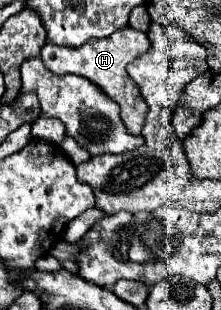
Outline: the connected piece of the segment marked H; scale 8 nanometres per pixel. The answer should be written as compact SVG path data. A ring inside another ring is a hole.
M127 25L125 29L119 29L117 33L105 37L105 39L93 39L93 41L87 41L85 45L81 45L81 47L59 47L59 45L53 45L53 43L45 43L43 49L41 49L41 61L45 63L45 67L49 71L53 71L57 75L73 73L73 75L87 77L91 83L95 83L103 93L107 93L119 105L119 109L121 109L119 115L121 115L125 127L129 129L129 133L131 135L141 135L143 121L145 121L145 115L147 115L147 105L141 99L133 79L129 79L129 75L125 71L125 65L131 63L137 55L145 53L145 49L149 49L149 47L151 47L149 37Z

